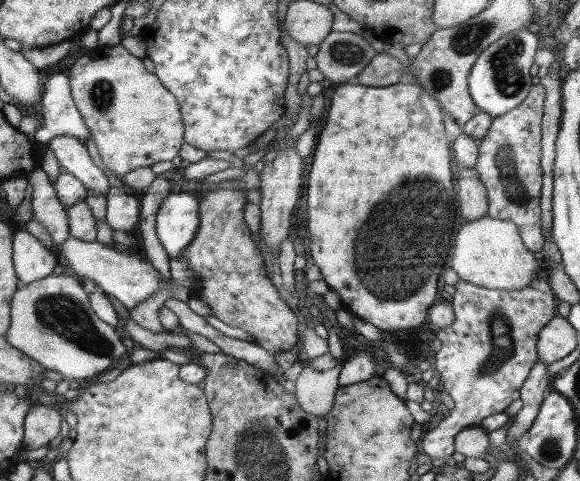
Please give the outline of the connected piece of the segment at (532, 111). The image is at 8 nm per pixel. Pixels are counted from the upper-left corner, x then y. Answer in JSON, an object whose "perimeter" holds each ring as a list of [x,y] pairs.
{"perimeter":[[[533,84],[528,96],[515,109],[495,117],[485,137],[479,140],[477,164],[474,167],[487,191],[487,216],[515,224],[523,245],[533,254],[545,249],[540,205],[544,103],[543,84]]]}

